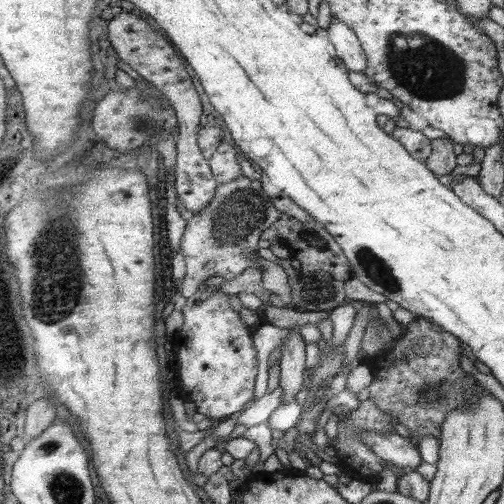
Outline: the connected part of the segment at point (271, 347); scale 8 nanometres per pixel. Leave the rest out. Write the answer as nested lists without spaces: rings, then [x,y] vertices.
[[[261,320],[253,325],[253,331],[254,347],[258,350],[257,370],[259,372],[257,372],[257,380],[255,380],[255,396],[249,400],[247,405],[244,404],[245,408],[267,393],[266,388],[269,386],[269,357],[291,334],[291,328],[279,328],[273,323],[261,322]]]

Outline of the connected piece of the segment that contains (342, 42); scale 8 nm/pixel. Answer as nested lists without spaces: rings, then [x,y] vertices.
[[[332,18],[327,31],[327,36],[335,44],[339,59],[345,62],[347,69],[365,74],[369,60],[355,30],[343,20]]]

